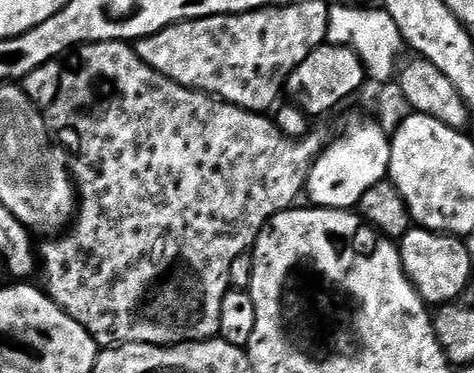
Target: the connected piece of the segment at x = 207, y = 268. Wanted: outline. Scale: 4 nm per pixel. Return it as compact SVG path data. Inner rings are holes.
M128 42L83 43L69 52L61 68L63 81L59 85L59 97L44 112L49 134L58 144L65 143L69 135L77 135L77 152L71 162L71 174L79 196L79 210L71 229L58 234L50 243L40 244L39 263L45 267L44 290L49 298L66 311L102 348L123 343L146 343L160 347L172 347L175 343L196 343L219 336L219 305L231 290L229 274L231 261L246 254L261 236L264 227L279 213L290 210L302 198L309 182L309 174L318 155L325 150L327 138L317 129L310 130L302 139L287 137L268 114L236 107L223 99L215 99L202 91L192 91L151 69L137 56Z

